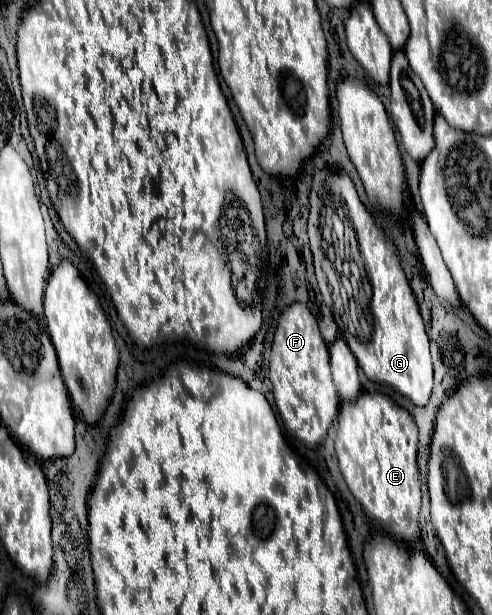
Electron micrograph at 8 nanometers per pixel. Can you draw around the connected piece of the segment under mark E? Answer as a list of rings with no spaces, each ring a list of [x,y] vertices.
[[[361,392],[355,402],[343,402],[337,420],[335,452],[341,474],[373,522],[393,538],[413,542],[419,536],[419,430],[413,416],[385,394]]]

